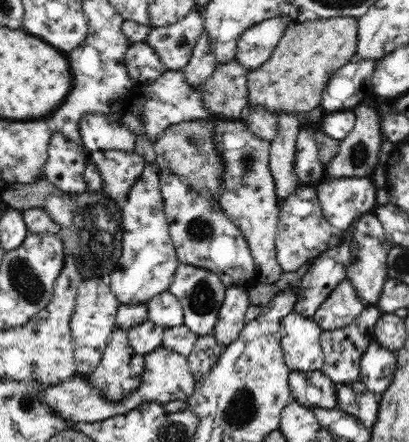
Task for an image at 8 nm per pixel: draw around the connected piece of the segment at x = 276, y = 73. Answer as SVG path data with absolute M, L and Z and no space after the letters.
M341 16L290 24L272 56L260 68L248 71L248 107L262 105L274 114L280 111L307 113L320 105L328 80L336 70L354 60L356 50L358 50L358 17Z

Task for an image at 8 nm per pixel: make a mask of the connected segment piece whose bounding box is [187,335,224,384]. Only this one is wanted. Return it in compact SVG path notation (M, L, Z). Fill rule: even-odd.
M213 335L202 336L196 340L192 352L187 356L196 384L210 372L223 351L224 348L218 345Z

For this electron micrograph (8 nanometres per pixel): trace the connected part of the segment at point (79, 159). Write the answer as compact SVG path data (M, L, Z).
M54 130L48 144L48 158L42 168L43 178L57 186L64 196L89 192L83 177L83 170L91 163L89 153Z

